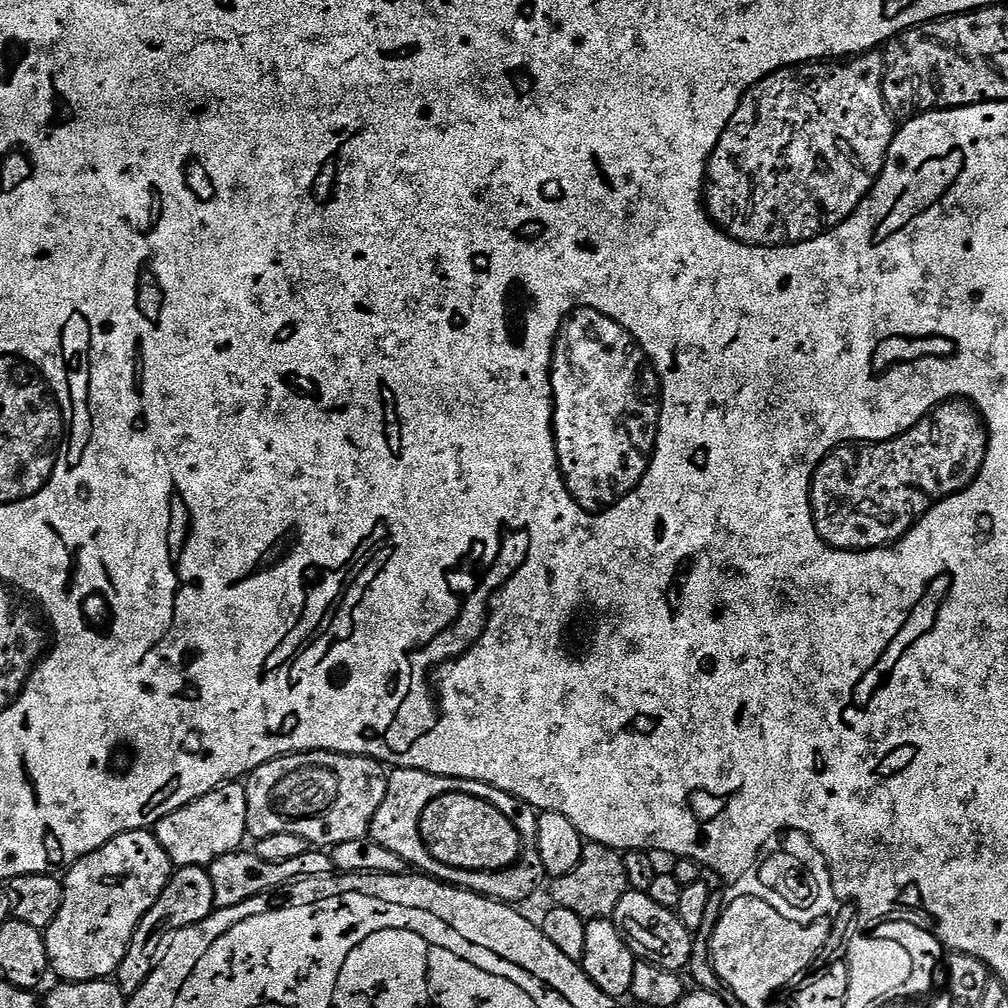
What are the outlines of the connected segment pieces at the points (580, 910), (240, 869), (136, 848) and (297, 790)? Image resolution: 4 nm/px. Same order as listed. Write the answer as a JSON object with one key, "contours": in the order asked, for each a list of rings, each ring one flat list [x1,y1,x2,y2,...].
{"contours":[[[591,842,585,843,578,866,574,866,570,874,555,877,551,883,551,903,557,908,574,910,574,914,578,914,586,922,609,919,618,902,622,902,622,894,630,891,623,855,615,848,607,848]],[[237,850,226,854,208,865,210,883,214,886,214,902,216,908,238,906,250,898,260,896,264,892,279,890,293,880,306,876,326,876,333,871,332,857,324,850,309,850,306,854,298,854,298,858,290,858,286,862,266,862,255,851]],[[148,830,123,832,98,850,80,857,67,869,65,876,68,877,63,877,62,910,58,910,58,918,54,918,52,925,44,932,49,969,57,972,61,981,70,984,115,977,118,966,122,966,122,958,126,958,134,930,138,930,138,922,142,922,146,910,158,902,158,894,166,890,166,882,173,871,171,858,166,850,162,850,155,834]],[[294,752,291,756,274,758,246,777,248,836,258,841,270,838,270,834,298,834,298,838,312,846,331,846,365,838,374,814,378,814,378,806,382,806,382,798,386,798,388,777,385,765,370,756]]]}

